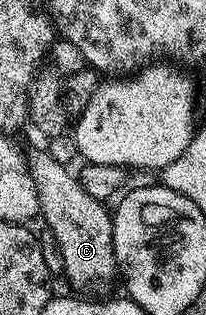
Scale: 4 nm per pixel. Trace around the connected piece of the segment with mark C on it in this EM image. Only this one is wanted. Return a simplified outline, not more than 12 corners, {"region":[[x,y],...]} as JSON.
{"region":[[48,149],[27,161],[64,281],[95,294],[119,274],[113,219]]}

